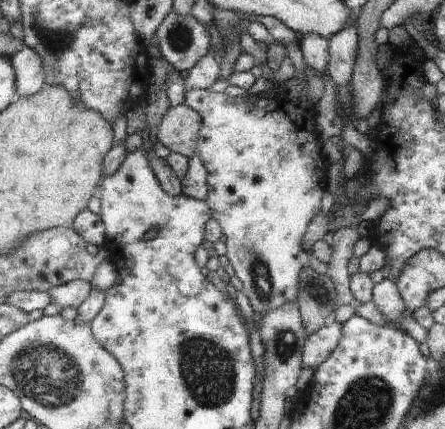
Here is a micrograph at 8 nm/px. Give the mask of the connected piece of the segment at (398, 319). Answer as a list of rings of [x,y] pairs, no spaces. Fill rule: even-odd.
[[[386,277],[380,283],[374,284],[373,302],[378,311],[384,316],[386,322],[392,323],[392,325],[400,325],[399,329],[411,335],[418,343],[428,341],[428,330],[424,329],[414,319],[413,313],[407,310],[402,296],[392,279]]]

